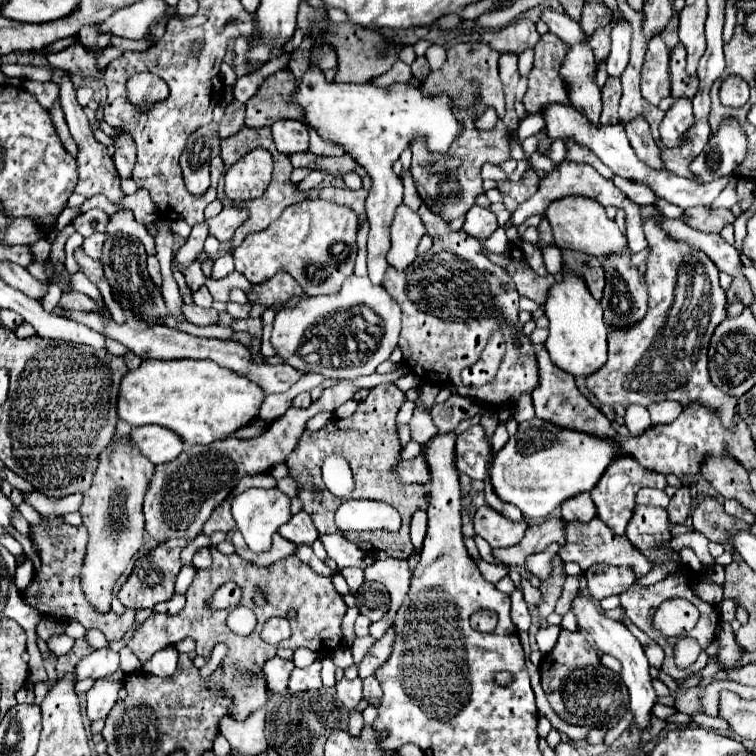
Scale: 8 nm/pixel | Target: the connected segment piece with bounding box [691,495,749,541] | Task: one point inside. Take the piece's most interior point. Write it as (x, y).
(709, 518)

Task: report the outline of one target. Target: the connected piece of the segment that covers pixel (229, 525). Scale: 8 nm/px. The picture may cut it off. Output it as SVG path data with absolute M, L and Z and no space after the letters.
M227 495L223 499L223 503L219 507L215 507L215 511L211 513L211 517L207 519L205 527L203 527L203 535L211 535L215 531L231 531L235 527L235 521L231 517L231 501L233 501L233 495Z

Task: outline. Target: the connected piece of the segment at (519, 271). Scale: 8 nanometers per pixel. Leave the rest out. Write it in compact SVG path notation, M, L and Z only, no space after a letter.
M511 245L505 253L489 253L487 255L495 265L503 267L509 277L515 281L517 285L517 291L529 299L533 299L535 303L543 305L545 303L545 297L547 297L547 289L551 287L551 283L555 281L551 275L547 277L539 277L531 267L529 263L525 261L525 255L523 251L517 247L517 245Z

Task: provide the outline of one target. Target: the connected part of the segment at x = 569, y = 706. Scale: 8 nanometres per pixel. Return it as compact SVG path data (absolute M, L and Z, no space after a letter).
M563 629L555 649L547 653L547 659L539 671L551 709L571 725L611 729L629 709L627 687L623 685L621 677L599 663L595 649L587 643L581 631Z

